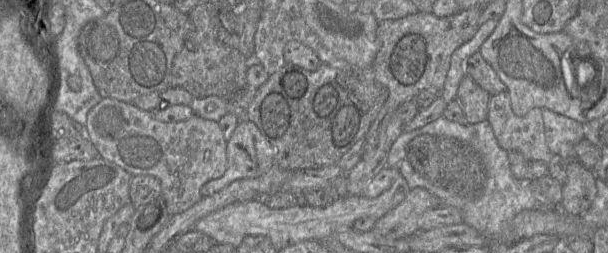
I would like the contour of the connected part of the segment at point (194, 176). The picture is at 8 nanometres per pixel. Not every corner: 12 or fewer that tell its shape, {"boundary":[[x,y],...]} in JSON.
{"boundary":[[103,98],[86,129],[101,158],[160,181],[170,216],[228,168],[218,122],[165,123]]}

